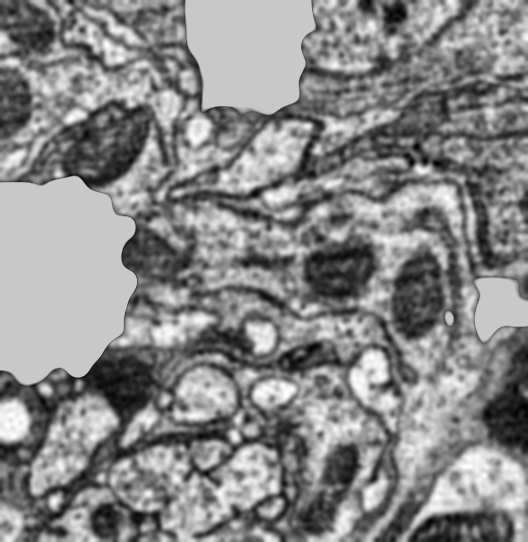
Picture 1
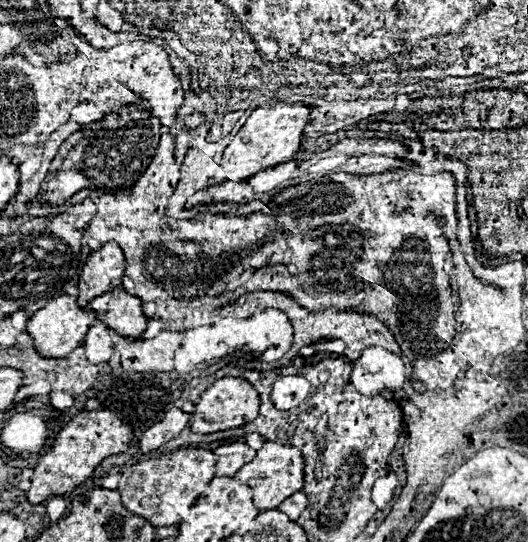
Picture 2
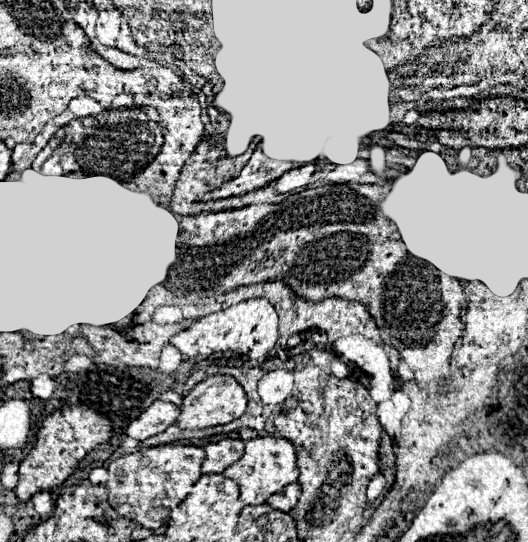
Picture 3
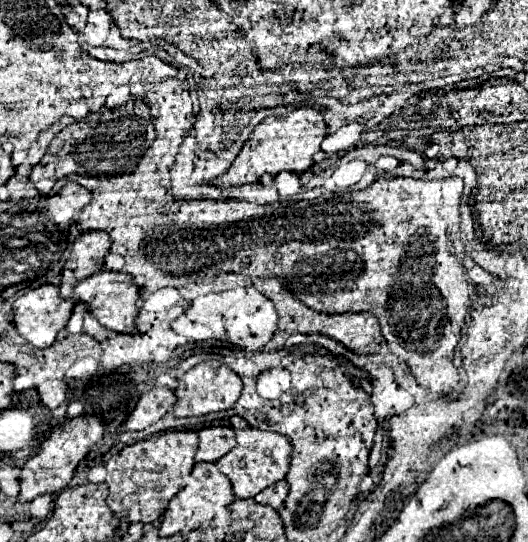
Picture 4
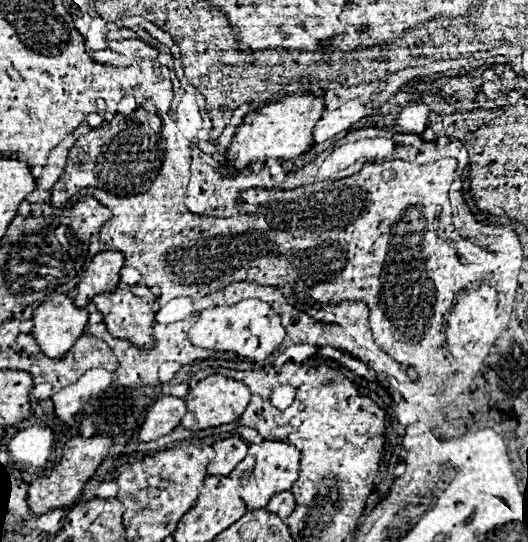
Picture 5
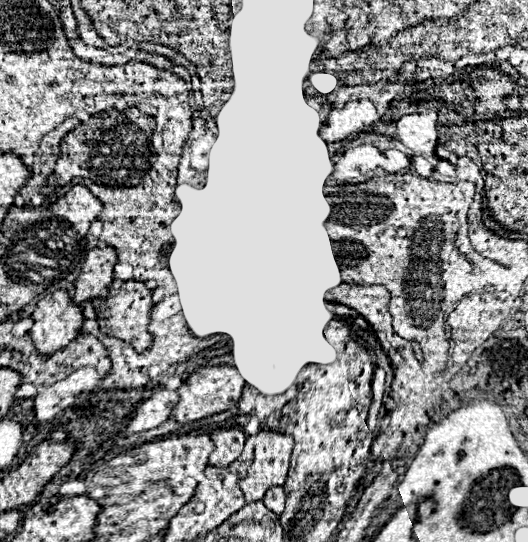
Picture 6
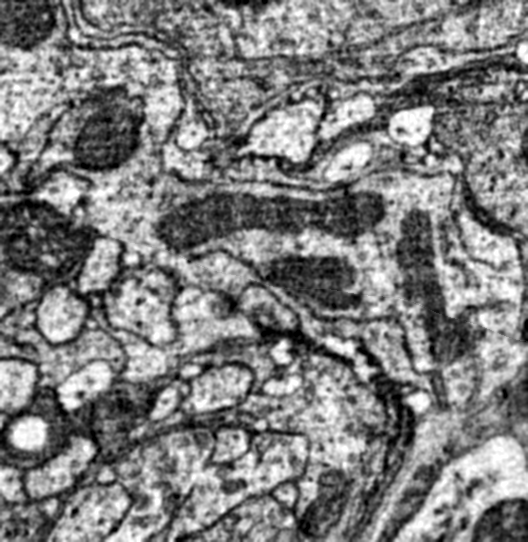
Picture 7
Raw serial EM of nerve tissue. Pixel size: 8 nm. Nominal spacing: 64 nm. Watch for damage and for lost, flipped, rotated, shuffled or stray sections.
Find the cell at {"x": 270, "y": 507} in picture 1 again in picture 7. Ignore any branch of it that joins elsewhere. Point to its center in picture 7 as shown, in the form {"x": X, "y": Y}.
{"x": 288, "y": 494}

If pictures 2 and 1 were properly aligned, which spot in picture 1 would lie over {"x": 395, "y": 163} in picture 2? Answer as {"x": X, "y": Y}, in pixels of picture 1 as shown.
{"x": 403, "y": 173}

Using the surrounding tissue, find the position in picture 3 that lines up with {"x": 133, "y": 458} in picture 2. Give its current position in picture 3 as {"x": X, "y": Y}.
{"x": 119, "y": 453}

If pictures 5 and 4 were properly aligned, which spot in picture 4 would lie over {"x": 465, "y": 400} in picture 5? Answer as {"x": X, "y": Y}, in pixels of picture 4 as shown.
{"x": 478, "y": 410}

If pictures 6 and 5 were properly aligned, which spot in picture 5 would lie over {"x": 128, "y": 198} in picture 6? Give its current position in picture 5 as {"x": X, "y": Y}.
{"x": 138, "y": 202}

